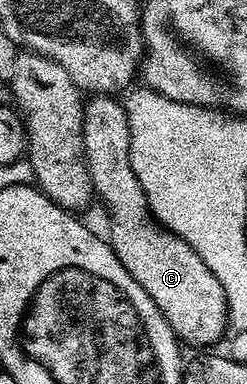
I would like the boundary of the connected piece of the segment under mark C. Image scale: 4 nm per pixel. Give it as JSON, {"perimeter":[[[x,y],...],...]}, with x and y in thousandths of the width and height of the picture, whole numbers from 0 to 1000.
{"perimeter":[[[393,245],[356,253],[336,271],[336,404],[360,438],[360,469],[377,479],[397,523],[417,523],[433,557],[449,565],[449,654],[490,677],[490,688],[530,711],[538,729],[587,750],[619,792],[668,823],[692,849],[692,862],[729,893],[806,906],[854,906],[866,891],[887,891],[927,859],[919,823],[919,773],[911,750],[895,750],[895,729],[846,708],[846,698],[781,656],[781,646],[749,625],[628,576],[611,547],[595,539],[595,513],[571,490],[571,469],[555,469],[555,448],[538,448],[530,424],[530,346],[522,313],[502,268],[462,266],[462,253]]]}

